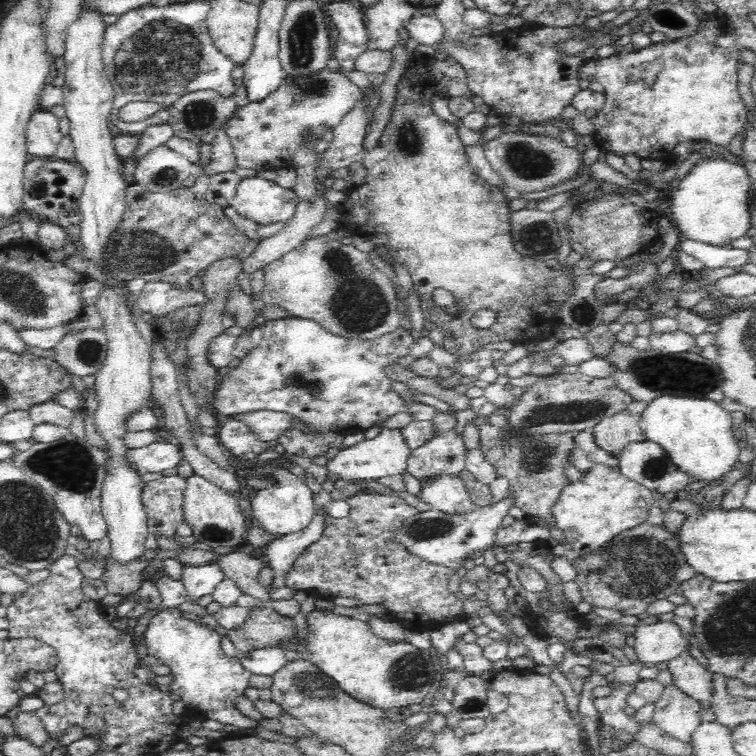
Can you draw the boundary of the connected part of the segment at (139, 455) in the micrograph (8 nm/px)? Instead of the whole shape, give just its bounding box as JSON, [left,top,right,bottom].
[129,441,183,475]

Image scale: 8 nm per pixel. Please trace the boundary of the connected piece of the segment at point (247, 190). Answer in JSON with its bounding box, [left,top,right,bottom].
[231,176,299,226]

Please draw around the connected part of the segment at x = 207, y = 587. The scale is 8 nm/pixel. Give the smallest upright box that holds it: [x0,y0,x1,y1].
[181,565,225,602]

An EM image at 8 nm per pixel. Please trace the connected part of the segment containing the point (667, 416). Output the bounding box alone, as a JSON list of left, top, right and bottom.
[639,396,741,486]

